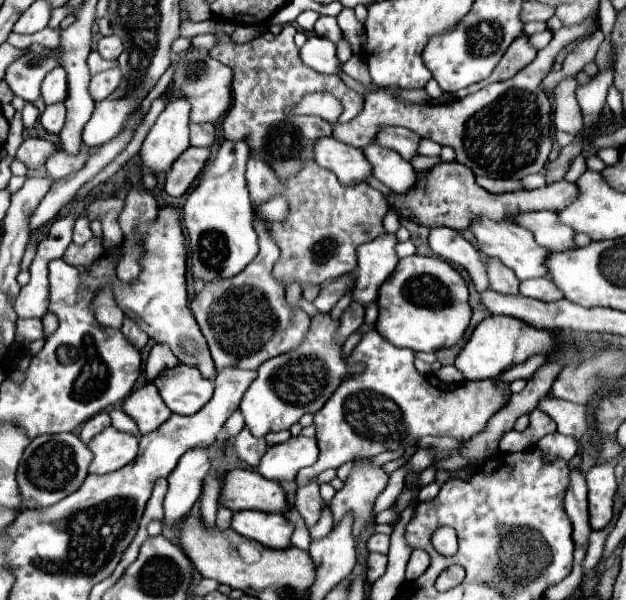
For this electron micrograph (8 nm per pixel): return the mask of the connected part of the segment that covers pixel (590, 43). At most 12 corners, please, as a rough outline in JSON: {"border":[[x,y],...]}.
{"border":[[602,31],[579,42],[562,63],[542,81],[553,91],[564,78],[574,76],[595,59]]}

